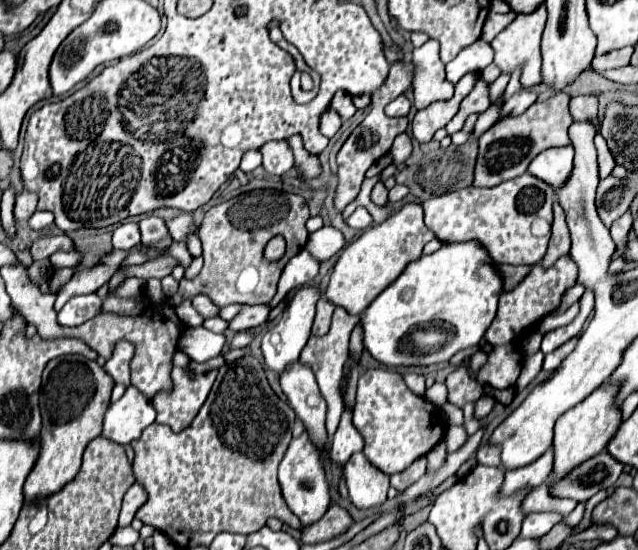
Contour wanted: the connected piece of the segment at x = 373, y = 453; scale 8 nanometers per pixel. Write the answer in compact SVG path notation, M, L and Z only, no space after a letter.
M367 369L359 377L353 425L365 439L363 455L383 473L393 475L407 469L415 459L427 455L445 435L445 415L425 397L411 393L401 373Z

